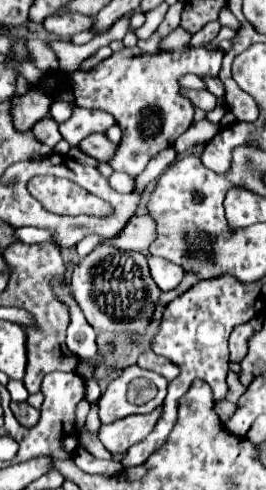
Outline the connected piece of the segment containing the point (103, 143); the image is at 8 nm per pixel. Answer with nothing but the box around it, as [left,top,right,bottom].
[77,133,117,161]

